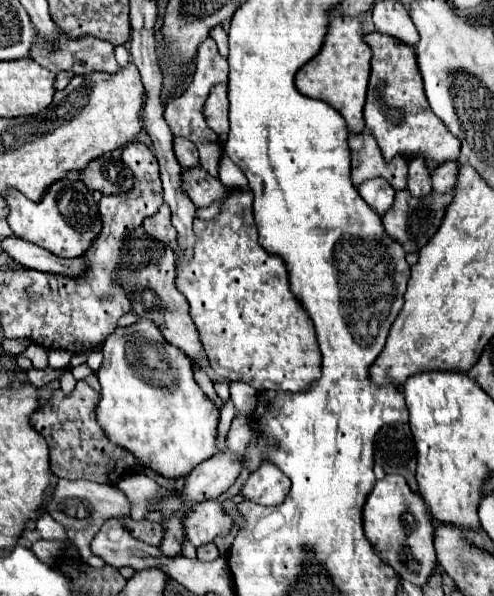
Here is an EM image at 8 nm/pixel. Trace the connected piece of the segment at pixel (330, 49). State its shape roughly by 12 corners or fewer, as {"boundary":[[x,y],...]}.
{"boundary":[[333,17],[297,89],[365,129],[371,49],[355,17]]}

